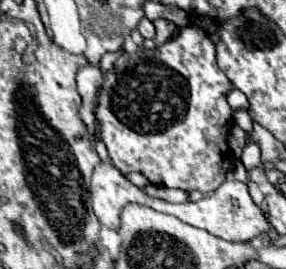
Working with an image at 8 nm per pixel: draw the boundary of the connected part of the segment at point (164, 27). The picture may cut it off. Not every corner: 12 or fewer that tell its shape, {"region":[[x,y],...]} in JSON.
{"region":[[165,18],[155,20],[157,38],[155,44],[167,42],[175,24]]}

